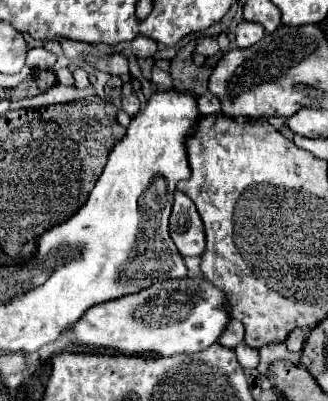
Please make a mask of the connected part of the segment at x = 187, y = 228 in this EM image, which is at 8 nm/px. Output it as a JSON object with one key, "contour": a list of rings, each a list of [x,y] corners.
{"contour":[[[175,192],[169,232],[183,256],[201,256],[205,252],[203,222],[199,220],[199,212],[193,200],[189,200],[189,196],[183,192]]]}

